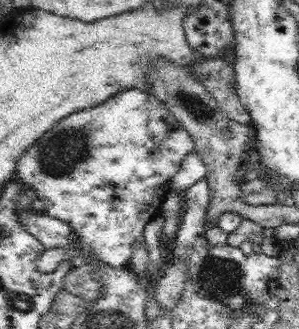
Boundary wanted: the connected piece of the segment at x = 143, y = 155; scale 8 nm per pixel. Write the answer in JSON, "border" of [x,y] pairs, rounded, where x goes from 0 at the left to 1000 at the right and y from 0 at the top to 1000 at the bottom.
{"border":[[[465,267],[398,277],[324,325],[278,331],[204,362],[204,374],[171,386],[94,447],[57,492],[64,547],[120,581],[164,653],[224,675],[244,699],[231,751],[144,760],[120,787],[120,809],[151,830],[171,830],[204,796],[231,796],[237,812],[251,812],[298,799],[311,784],[381,815],[425,805],[445,739],[482,733],[485,684],[535,653],[609,483],[652,462],[649,453],[652,438],[629,398],[565,328],[505,280]]]}

